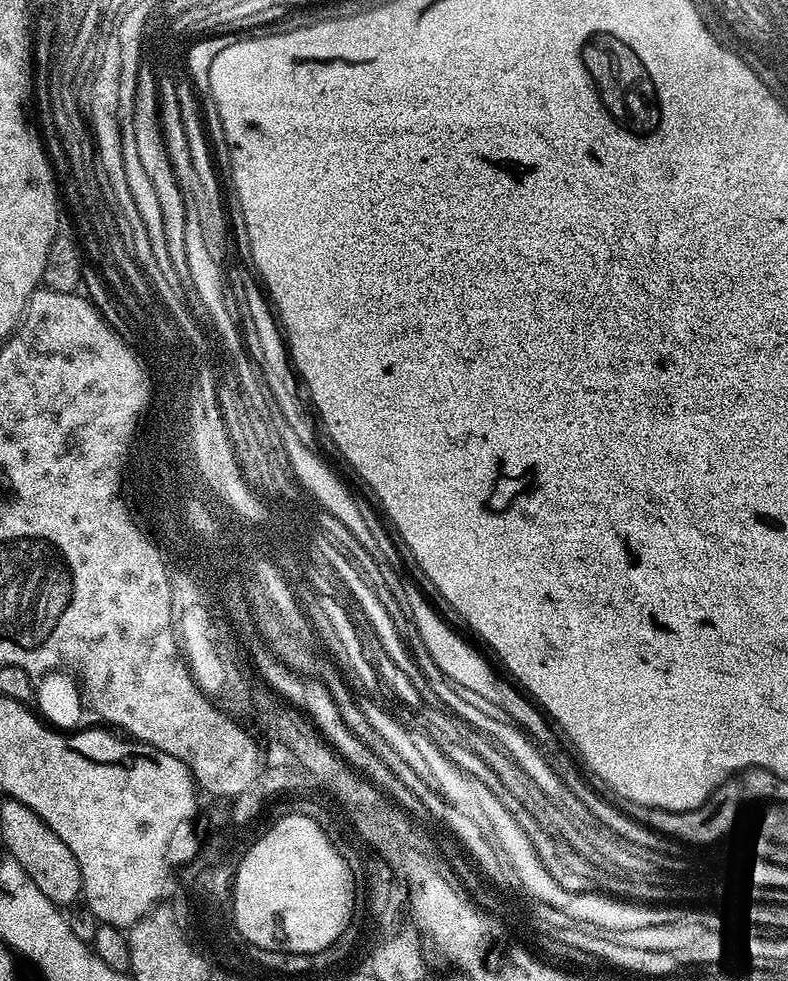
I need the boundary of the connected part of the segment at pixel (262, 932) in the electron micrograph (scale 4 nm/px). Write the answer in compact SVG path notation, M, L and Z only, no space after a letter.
M296 814L290 815L287 819L274 821L261 836L258 836L252 844L247 845L242 858L242 866L238 866L236 882L230 893L230 901L232 900L230 909L237 931L250 936L255 943L267 945L270 950L310 950L313 952L319 944L328 944L332 940L331 936L336 932L336 924L342 922L345 902L350 890L350 881L344 877L341 864L334 858L334 850L335 846L331 844L330 838L323 832L322 826L318 826L318 823L314 822L313 818Z

